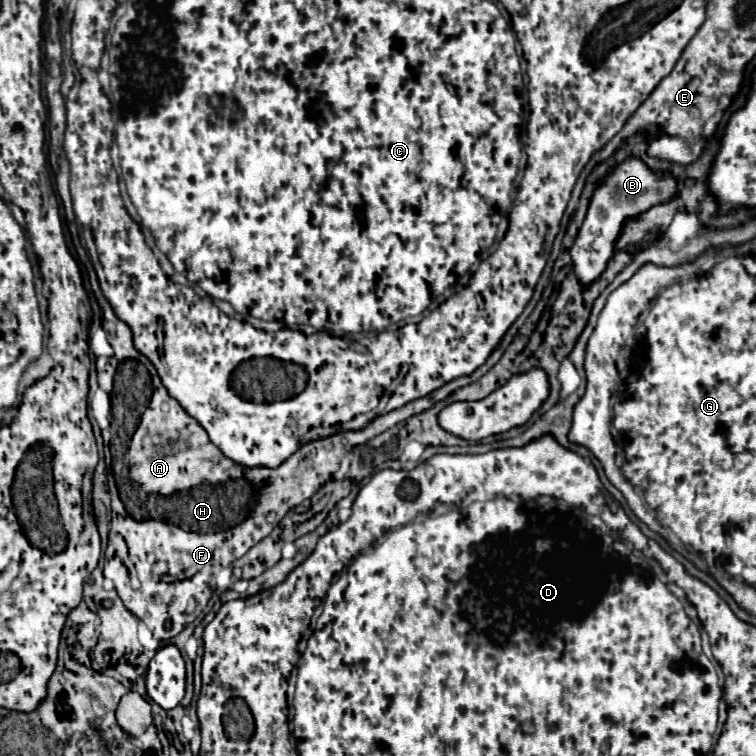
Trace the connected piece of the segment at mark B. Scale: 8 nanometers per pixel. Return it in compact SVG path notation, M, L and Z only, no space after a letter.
M630 158L620 166L616 166L594 192L586 220L570 248L578 280L582 280L582 284L590 284L590 280L596 280L600 276L602 268L606 268L610 252L614 250L618 228L622 228L622 220L626 220L626 216L634 216L634 212L644 212L646 208L650 208L650 204L670 200L674 198L674 194L676 194L676 180L668 176L656 176L638 158Z

